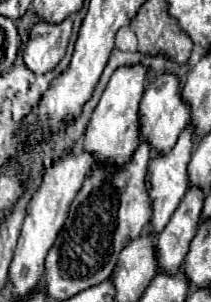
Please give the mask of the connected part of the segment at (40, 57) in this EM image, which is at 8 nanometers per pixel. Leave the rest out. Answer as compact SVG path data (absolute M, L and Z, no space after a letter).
M67 18L61 24L37 22L31 28L29 40L23 46L23 62L33 74L41 76L61 62L71 36L71 26L73 22Z

